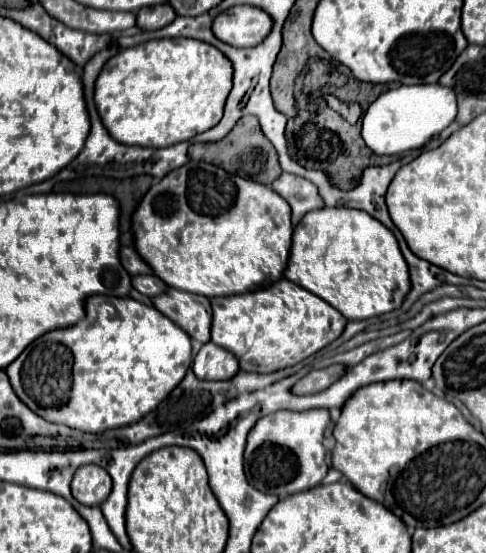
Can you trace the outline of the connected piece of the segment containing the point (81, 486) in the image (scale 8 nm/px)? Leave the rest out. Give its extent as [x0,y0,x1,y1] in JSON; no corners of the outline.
[72,465,112,505]

